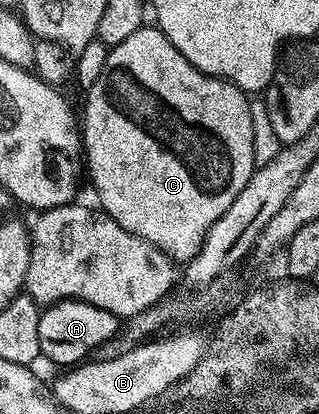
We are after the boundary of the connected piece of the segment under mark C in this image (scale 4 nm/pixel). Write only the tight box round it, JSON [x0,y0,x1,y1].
[83,25,255,261]

